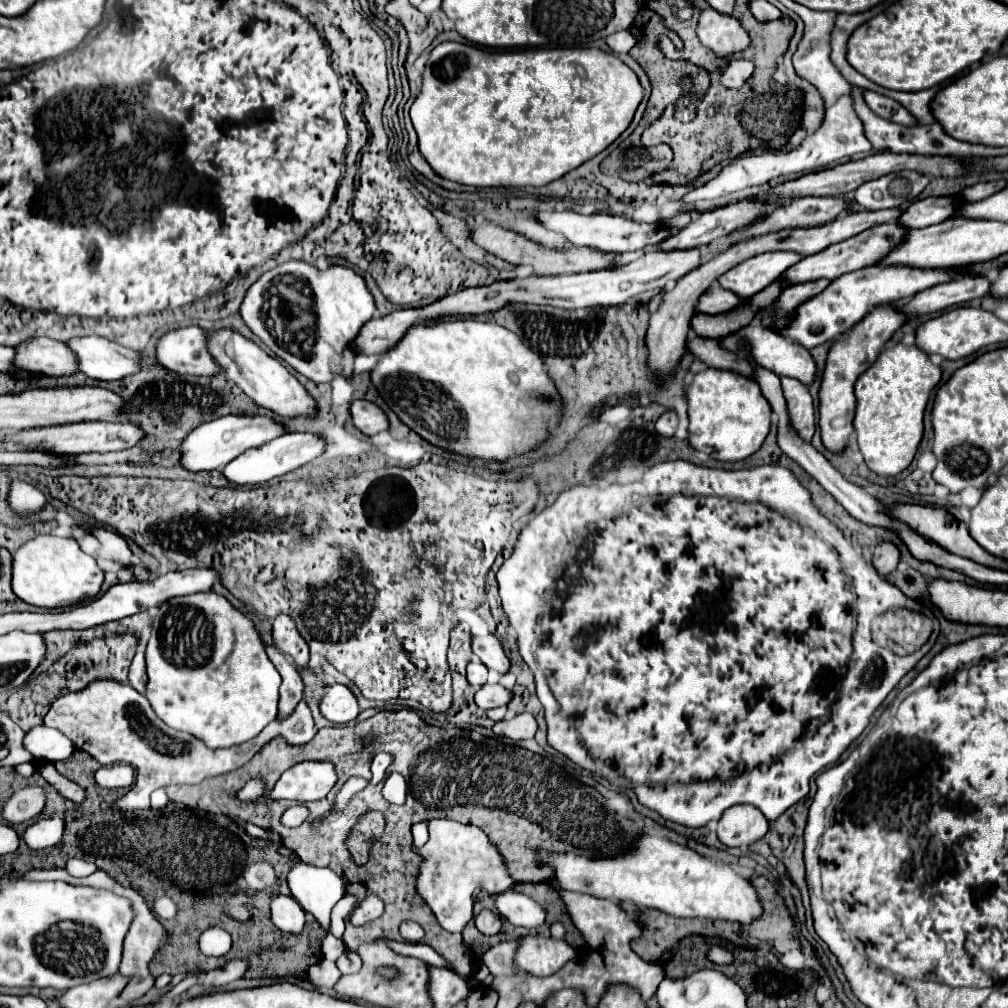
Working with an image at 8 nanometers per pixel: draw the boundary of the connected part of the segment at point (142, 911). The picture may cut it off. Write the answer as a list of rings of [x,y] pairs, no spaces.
[[[64,868],[30,870],[30,872],[26,872],[26,878],[30,878],[30,880],[64,880],[64,882],[76,884],[76,886],[80,886],[80,884],[84,884],[84,886],[100,886],[100,888],[108,888],[108,890],[120,894],[120,896],[128,896],[128,898],[132,900],[134,908],[136,908],[136,916],[134,916],[134,922],[132,922],[132,926],[130,926],[130,930],[128,930],[126,940],[124,940],[124,958],[122,958],[122,964],[120,964],[120,972],[122,972],[124,976],[132,976],[132,980],[130,980],[130,984],[124,988],[124,992],[120,994],[120,998],[126,1000],[126,1002],[134,1002],[134,1000],[138,1000],[140,996],[144,996],[150,988],[154,988],[154,980],[156,980],[156,978],[150,974],[148,964],[150,964],[152,958],[158,954],[158,950],[164,946],[164,942],[168,942],[170,934],[168,934],[168,930],[158,922],[158,918],[150,912],[148,904],[144,902],[144,898],[142,898],[134,888],[124,888],[120,882],[116,882],[112,876],[108,876],[108,872],[102,872],[102,870],[96,870],[94,874],[84,876],[84,878],[74,878],[74,876],[70,876]]]

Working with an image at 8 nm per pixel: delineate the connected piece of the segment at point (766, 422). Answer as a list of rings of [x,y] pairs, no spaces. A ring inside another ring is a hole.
[[[706,368],[694,374],[686,390],[686,402],[690,418],[690,446],[710,458],[722,462],[744,460],[754,454],[768,436],[772,410],[752,378],[740,376],[732,370]]]

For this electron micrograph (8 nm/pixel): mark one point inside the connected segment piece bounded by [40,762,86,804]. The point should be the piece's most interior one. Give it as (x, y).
(70, 791)

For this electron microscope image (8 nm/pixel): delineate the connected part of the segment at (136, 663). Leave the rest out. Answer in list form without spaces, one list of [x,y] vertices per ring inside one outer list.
[[[140,648],[132,660],[132,666],[130,666],[130,674],[128,674],[128,682],[132,688],[136,688],[140,694],[144,694],[146,690],[146,664],[144,664],[144,650]]]

